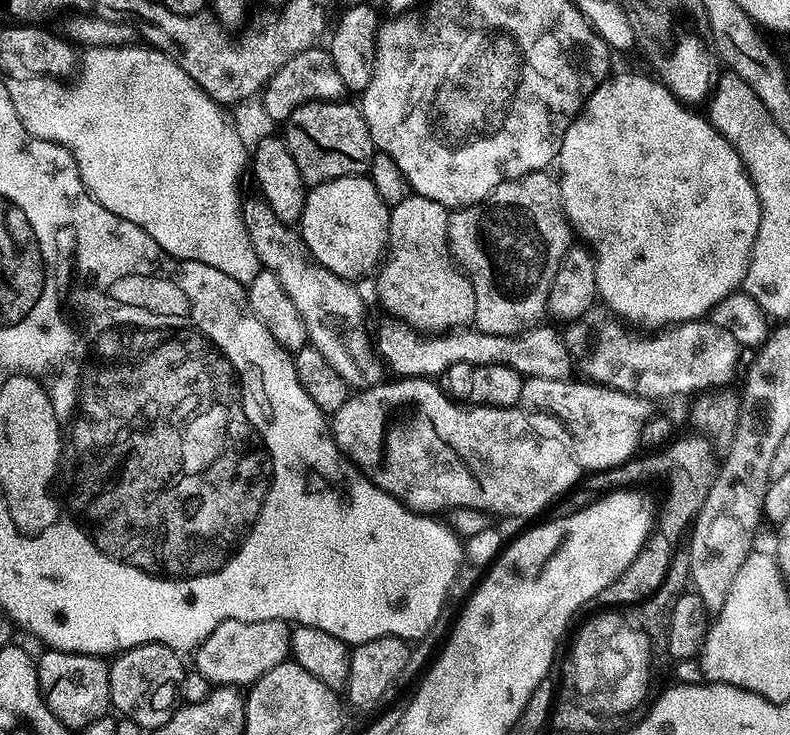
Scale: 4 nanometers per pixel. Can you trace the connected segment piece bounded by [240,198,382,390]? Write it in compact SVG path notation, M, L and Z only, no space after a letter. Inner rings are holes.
M263 198L255 199L245 199L241 203L240 209L242 210L242 222L246 226L246 234L250 234L250 246L254 246L254 254L258 254L261 269L265 272L273 272L282 282L282 286L290 294L290 300L294 302L294 306L298 306L298 310L306 322L308 344L319 350L323 357L330 362L330 366L334 366L334 370L338 370L341 381L345 385L353 384L353 389L356 390L371 388L381 379L382 368L374 357L374 348L369 337L368 340L365 337L364 300L356 293L357 285L326 270L326 266L322 266L314 258L314 254L310 254L299 231L293 225L282 222L282 218L278 218L278 214L274 214L274 210L270 210L270 206Z

